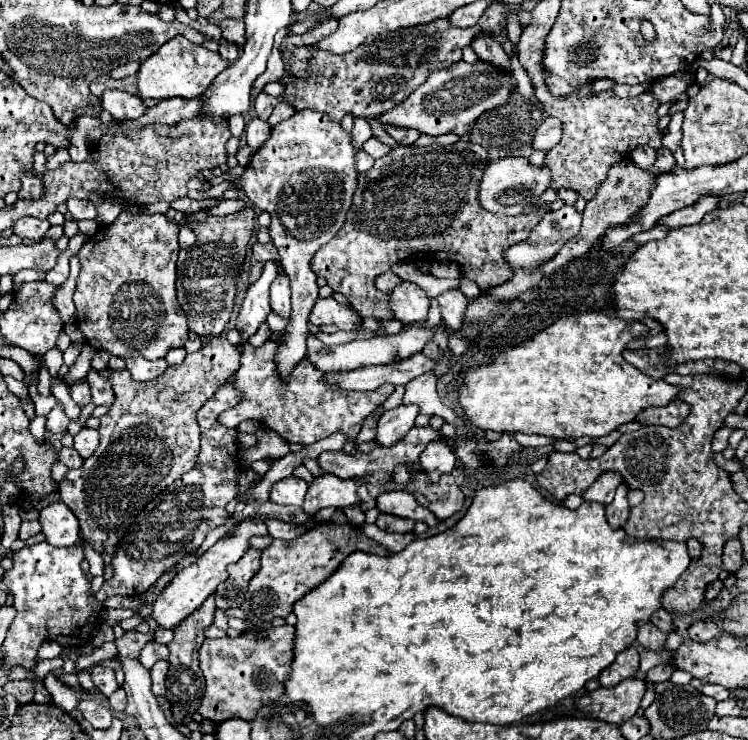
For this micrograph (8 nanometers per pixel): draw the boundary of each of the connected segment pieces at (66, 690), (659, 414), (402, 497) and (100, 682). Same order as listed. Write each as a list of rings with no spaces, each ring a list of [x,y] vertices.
[[[52,672],[44,678],[44,686],[46,686],[46,690],[50,692],[50,696],[52,696],[52,700],[54,700],[54,704],[56,704],[58,708],[66,710],[68,714],[76,708],[76,704],[78,704],[76,692],[74,692],[70,686],[66,686],[60,678],[56,678]]]
[[[672,400],[664,408],[648,408],[642,414],[638,414],[636,420],[646,424],[662,424],[662,426],[678,426],[682,420],[690,414],[690,406],[682,400]]]
[[[402,490],[380,494],[376,498],[376,508],[382,514],[394,514],[400,518],[410,518],[410,520],[424,520],[428,526],[438,524],[438,518],[434,518],[434,514],[428,508],[420,506],[412,494]]]
[[[94,666],[94,668],[90,670],[90,676],[92,676],[94,686],[96,686],[102,694],[106,694],[106,697],[109,697],[112,692],[116,692],[116,690],[120,688],[118,682],[116,682],[116,678],[114,678],[114,670],[110,670],[110,668]]]

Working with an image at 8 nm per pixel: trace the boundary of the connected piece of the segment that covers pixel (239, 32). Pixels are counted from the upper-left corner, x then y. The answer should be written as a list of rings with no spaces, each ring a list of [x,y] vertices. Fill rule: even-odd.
[[[226,20],[220,24],[222,38],[230,42],[238,42],[240,46],[244,44],[244,22],[242,20]]]

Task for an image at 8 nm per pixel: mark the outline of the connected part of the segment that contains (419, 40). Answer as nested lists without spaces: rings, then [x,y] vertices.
[[[494,2],[486,8],[480,22],[472,28],[450,26],[448,20],[434,20],[430,24],[412,26],[396,32],[384,32],[378,36],[368,36],[368,40],[352,52],[332,54],[310,48],[320,38],[334,32],[338,22],[334,18],[322,18],[314,30],[302,36],[286,36],[280,50],[290,50],[294,54],[292,62],[286,64],[286,74],[280,78],[286,84],[286,92],[280,100],[292,104],[296,110],[318,110],[326,112],[330,120],[340,122],[344,114],[352,116],[382,116],[394,106],[398,106],[410,92],[414,92],[426,78],[442,68],[452,66],[462,58],[462,48],[472,42],[480,32],[498,34],[506,22],[510,10],[520,10],[520,6],[506,6]]]

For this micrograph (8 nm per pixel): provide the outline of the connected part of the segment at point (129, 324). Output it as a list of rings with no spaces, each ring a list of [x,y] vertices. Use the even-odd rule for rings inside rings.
[[[122,212],[114,224],[110,226],[100,226],[98,232],[94,236],[90,236],[84,246],[78,252],[78,260],[80,260],[80,276],[76,280],[76,290],[74,290],[74,304],[76,304],[76,324],[82,330],[82,334],[86,336],[86,342],[92,344],[96,350],[106,350],[114,356],[122,356],[122,358],[130,358],[130,356],[144,356],[144,358],[164,358],[166,352],[170,348],[176,346],[184,346],[184,342],[188,340],[190,328],[188,328],[188,318],[184,314],[184,310],[180,310],[178,300],[176,300],[176,258],[178,258],[178,230],[180,224],[174,224],[170,220],[166,220],[166,216],[162,214],[132,214],[132,212]]]

